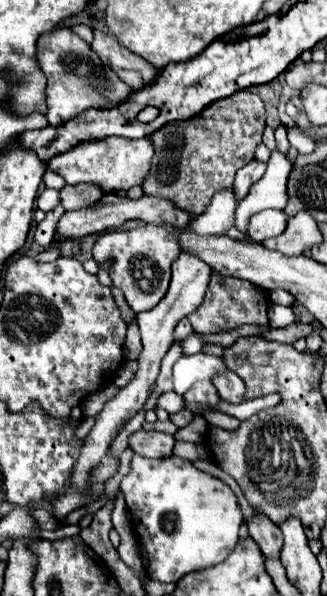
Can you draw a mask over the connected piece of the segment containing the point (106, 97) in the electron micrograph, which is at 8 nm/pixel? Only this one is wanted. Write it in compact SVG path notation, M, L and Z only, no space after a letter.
M56 28L38 38L38 64L48 78L46 118L52 126L62 126L90 108L116 108L134 92L110 66L100 64L100 58L96 58L90 44L86 44L70 28Z

